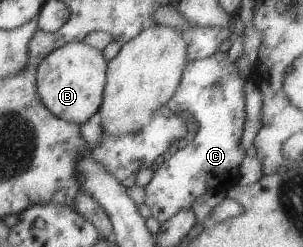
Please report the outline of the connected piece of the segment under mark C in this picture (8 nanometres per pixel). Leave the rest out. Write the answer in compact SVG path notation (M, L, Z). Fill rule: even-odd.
M219 50L210 58L187 62L180 84L167 105L177 115L186 110L192 113L198 129L192 142L178 149L173 156L166 155L153 167L153 176L145 186L146 206L150 206L152 216L160 223L180 210L190 209L194 200L206 192L220 194L239 184L240 163L246 154L240 144L246 122L246 82L227 52Z

